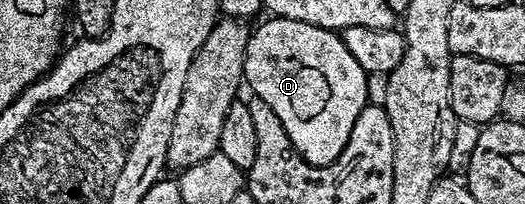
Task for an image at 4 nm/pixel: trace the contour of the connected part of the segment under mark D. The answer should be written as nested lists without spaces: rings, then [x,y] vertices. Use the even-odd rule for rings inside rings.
[[[276,16],[266,17],[261,27],[254,29],[249,35],[247,56],[245,57],[244,81],[253,89],[252,93],[279,116],[279,124],[287,132],[291,144],[297,153],[313,166],[326,166],[336,160],[343,152],[347,140],[351,136],[351,128],[355,128],[355,120],[359,120],[359,112],[370,101],[370,75],[347,52],[347,44],[343,44],[340,33],[325,30],[315,24],[307,24],[303,20],[287,20]]]

